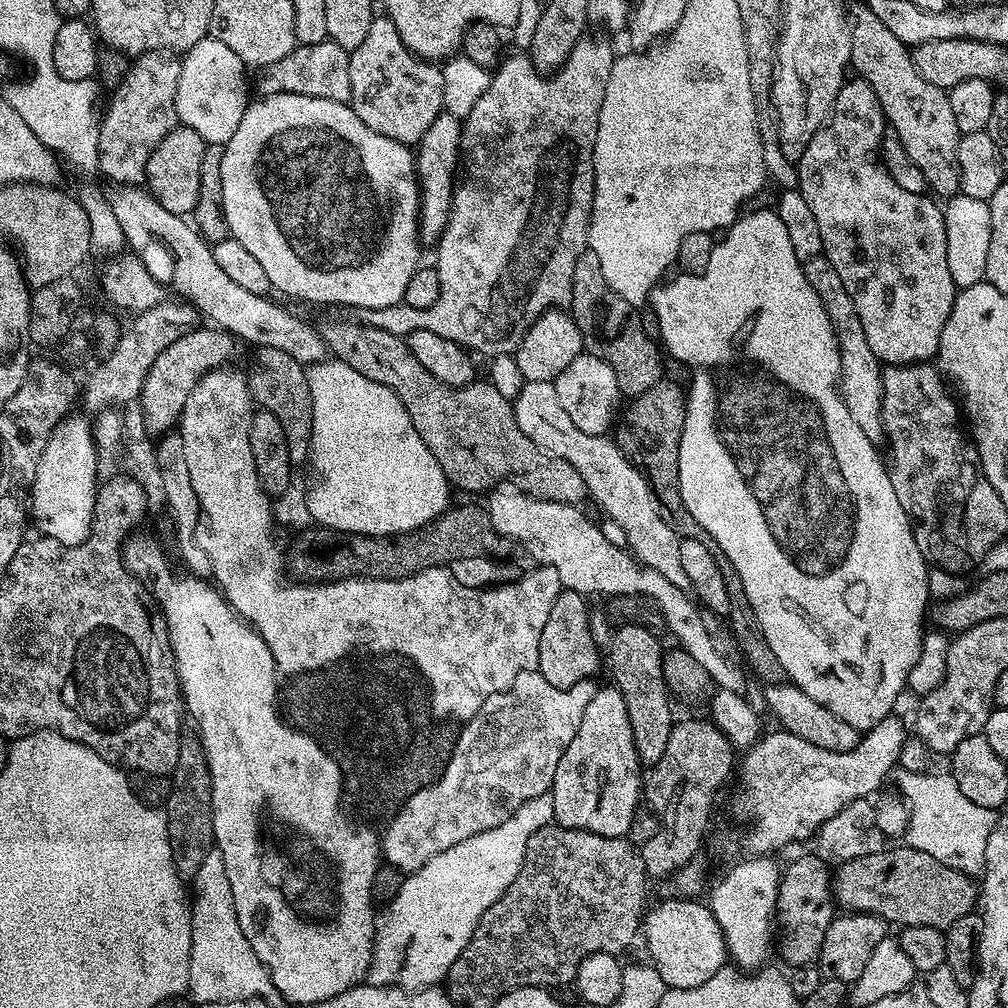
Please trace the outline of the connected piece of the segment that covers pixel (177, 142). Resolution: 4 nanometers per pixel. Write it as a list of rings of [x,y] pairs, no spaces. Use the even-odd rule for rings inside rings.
[[[177,126],[158,142],[154,154],[150,154],[150,162],[146,166],[147,191],[158,202],[162,202],[162,207],[170,210],[170,214],[178,214],[187,217],[195,213],[196,203],[200,197],[202,181],[200,179],[206,175],[204,166],[204,150],[206,143],[194,129]]]

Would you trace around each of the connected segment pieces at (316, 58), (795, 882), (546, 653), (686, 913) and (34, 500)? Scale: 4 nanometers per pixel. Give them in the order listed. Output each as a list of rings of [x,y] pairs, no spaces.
[[[327,39],[317,44],[301,44],[294,50],[290,50],[290,54],[286,54],[286,58],[278,58],[278,62],[270,62],[265,68],[259,69],[255,73],[256,84],[254,80],[254,88],[256,88],[261,97],[273,96],[274,94],[302,94],[306,98],[326,98],[330,102],[338,102],[339,104],[348,104],[352,98],[350,90],[350,53],[342,46],[338,46],[333,40]]]
[[[823,855],[820,856],[800,856],[788,865],[783,865],[780,889],[776,891],[778,956],[780,952],[781,958],[792,968],[815,965],[826,938],[826,929],[830,927],[834,915],[834,872],[831,867],[828,869],[829,861]]]
[[[564,588],[558,598],[554,598],[554,606],[550,606],[550,615],[546,617],[546,626],[542,626],[542,638],[538,642],[536,663],[542,678],[546,678],[550,686],[569,688],[595,677],[595,672],[602,668],[602,652],[596,649],[597,637],[592,630],[587,603],[584,593]]]
[[[684,898],[688,900],[664,900],[661,904],[656,904],[652,909],[647,909],[642,920],[642,940],[648,943],[650,963],[655,975],[660,975],[660,980],[664,983],[665,989],[670,988],[693,988],[702,986],[706,978],[718,974],[718,970],[725,967],[729,959],[728,947],[724,941],[722,930],[708,909],[707,903],[696,901],[696,898]]]
[[[77,414],[60,421],[42,450],[36,480],[32,484],[30,516],[43,535],[62,542],[65,548],[78,548],[92,529],[92,515],[98,487],[96,443],[92,424]]]

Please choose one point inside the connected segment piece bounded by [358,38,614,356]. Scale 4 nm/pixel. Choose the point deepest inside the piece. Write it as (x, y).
(519, 220)

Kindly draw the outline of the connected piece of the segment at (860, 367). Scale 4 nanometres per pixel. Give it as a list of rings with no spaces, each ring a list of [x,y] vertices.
[[[822,254],[803,263],[806,282],[814,286],[814,294],[822,298],[822,306],[826,310],[826,318],[830,318],[830,326],[834,330],[834,338],[838,342],[840,366],[838,369],[838,387],[844,399],[846,410],[850,410],[850,418],[862,426],[862,434],[874,442],[884,440],[882,426],[882,402],[880,391],[882,365],[874,350],[870,350],[870,342],[866,342],[866,330],[862,330],[862,318],[858,318],[858,310],[854,310],[854,302],[850,294],[846,294],[846,286],[842,286],[842,278],[838,278],[838,270],[830,266],[830,262]]]

